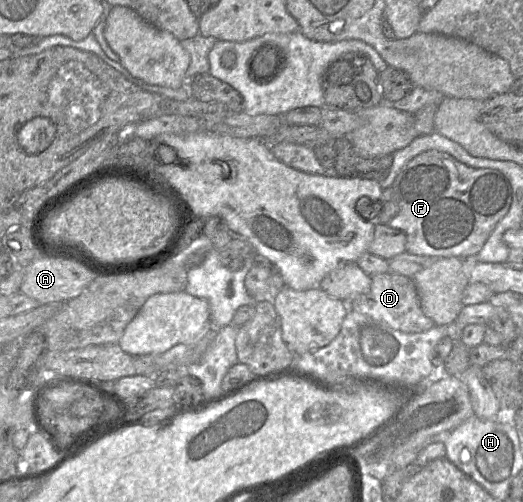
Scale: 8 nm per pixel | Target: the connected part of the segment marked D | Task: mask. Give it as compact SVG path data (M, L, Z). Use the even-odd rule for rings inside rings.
M382 273L370 277L369 290L350 302L345 302L348 310L366 315L404 333L422 333L435 327L433 320L423 313L416 286L410 278L394 273Z

